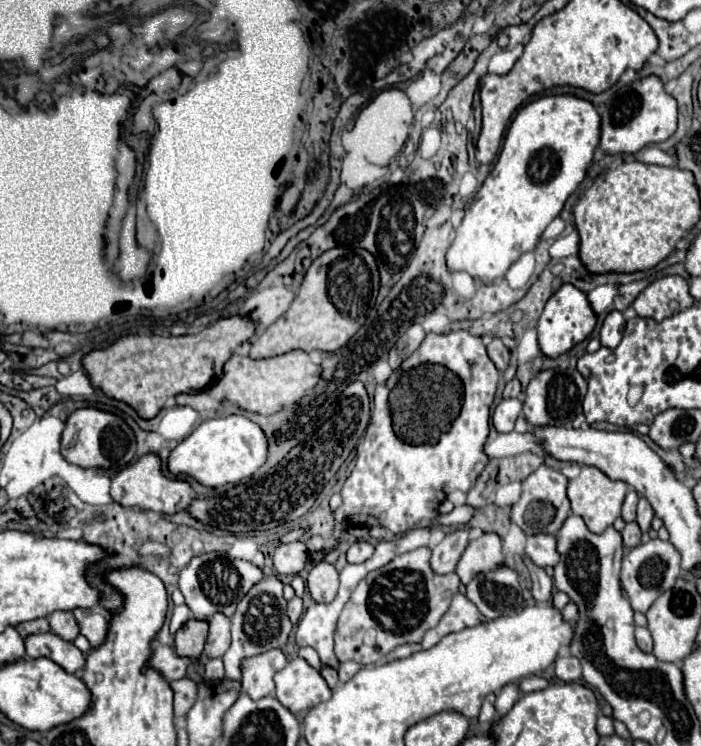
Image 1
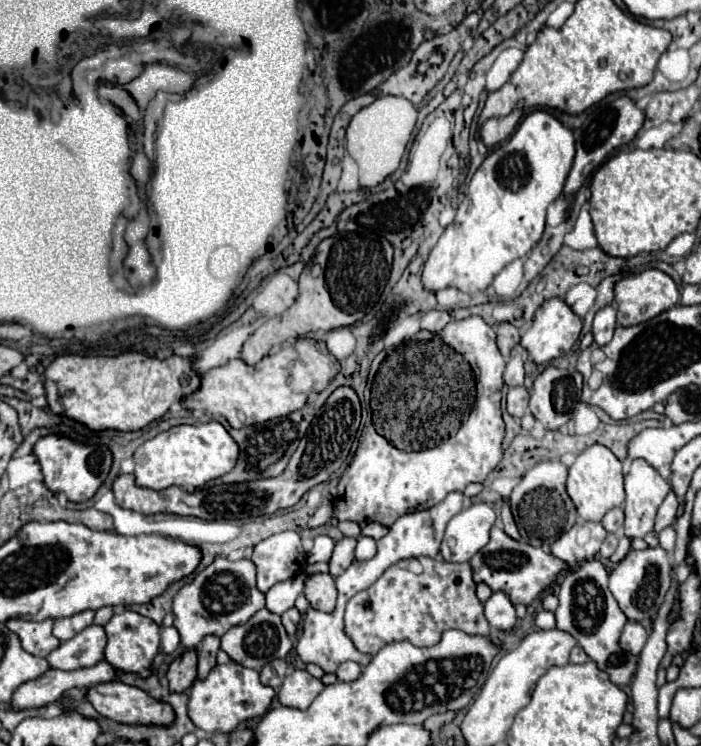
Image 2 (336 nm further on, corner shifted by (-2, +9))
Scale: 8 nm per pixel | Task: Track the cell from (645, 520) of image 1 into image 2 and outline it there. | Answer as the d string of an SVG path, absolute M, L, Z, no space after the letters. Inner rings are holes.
M636 458L624 476L624 534L644 538L654 528L656 512L670 492L670 484L646 460Z

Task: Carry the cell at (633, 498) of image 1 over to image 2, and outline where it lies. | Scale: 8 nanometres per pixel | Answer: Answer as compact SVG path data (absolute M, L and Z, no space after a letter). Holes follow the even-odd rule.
M612 508L612 510L602 518L602 526L606 528L606 532L622 534L622 508Z

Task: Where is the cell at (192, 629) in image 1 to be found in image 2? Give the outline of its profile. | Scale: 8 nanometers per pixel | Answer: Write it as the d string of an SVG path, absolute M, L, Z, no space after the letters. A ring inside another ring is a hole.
M186 650L180 658L176 658L168 668L168 688L170 692L184 692L196 680L196 652Z

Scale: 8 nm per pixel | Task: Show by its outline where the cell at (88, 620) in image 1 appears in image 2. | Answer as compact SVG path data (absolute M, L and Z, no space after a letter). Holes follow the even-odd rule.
M126 610L122 614L114 614L114 618L104 628L108 634L108 644L104 652L106 662L120 672L130 672L140 678L148 678L152 674L152 662L160 650L160 626L138 612Z

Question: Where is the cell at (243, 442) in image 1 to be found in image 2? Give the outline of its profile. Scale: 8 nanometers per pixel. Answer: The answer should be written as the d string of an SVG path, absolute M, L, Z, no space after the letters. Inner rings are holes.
M220 422L174 426L138 446L138 450L134 452L136 462L134 478L136 486L152 490L164 490L168 486L202 488L206 482L230 472L236 460L238 460L238 444L234 444L234 440Z

